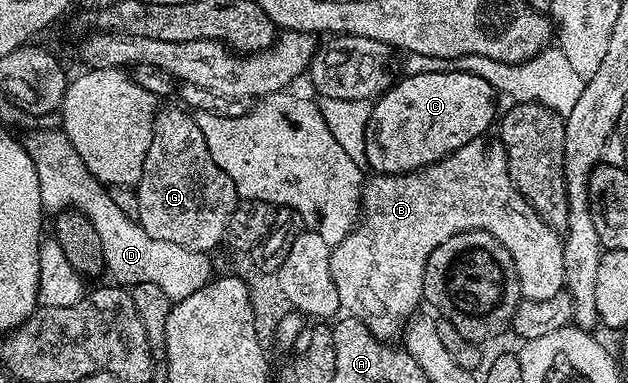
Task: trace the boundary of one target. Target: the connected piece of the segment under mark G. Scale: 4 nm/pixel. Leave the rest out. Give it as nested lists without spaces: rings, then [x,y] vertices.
[[[177,107],[158,110],[153,117],[151,145],[135,180],[135,218],[145,232],[155,237],[155,241],[171,241],[171,245],[183,245],[183,249],[209,253],[216,243],[224,240],[227,221],[237,208],[239,196],[231,177],[227,177],[227,173],[215,165],[207,149],[207,141],[203,141],[203,133],[199,133],[196,118],[188,110]]]

